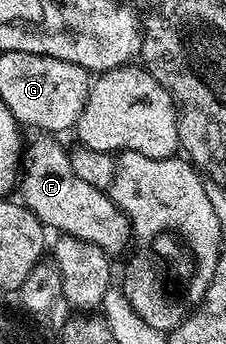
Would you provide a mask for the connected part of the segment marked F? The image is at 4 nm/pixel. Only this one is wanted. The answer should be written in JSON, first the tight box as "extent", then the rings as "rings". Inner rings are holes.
{"extent":[19,140,131,255],"rings":[[[45,140],[49,141],[41,141],[30,149],[28,146],[23,178],[19,183],[23,204],[41,220],[42,225],[50,230],[58,229],[58,234],[95,243],[95,247],[110,255],[123,252],[131,245],[129,216],[109,198],[106,190],[91,187],[91,183],[83,183],[83,179],[75,175],[67,149],[57,142],[60,140]]]}

